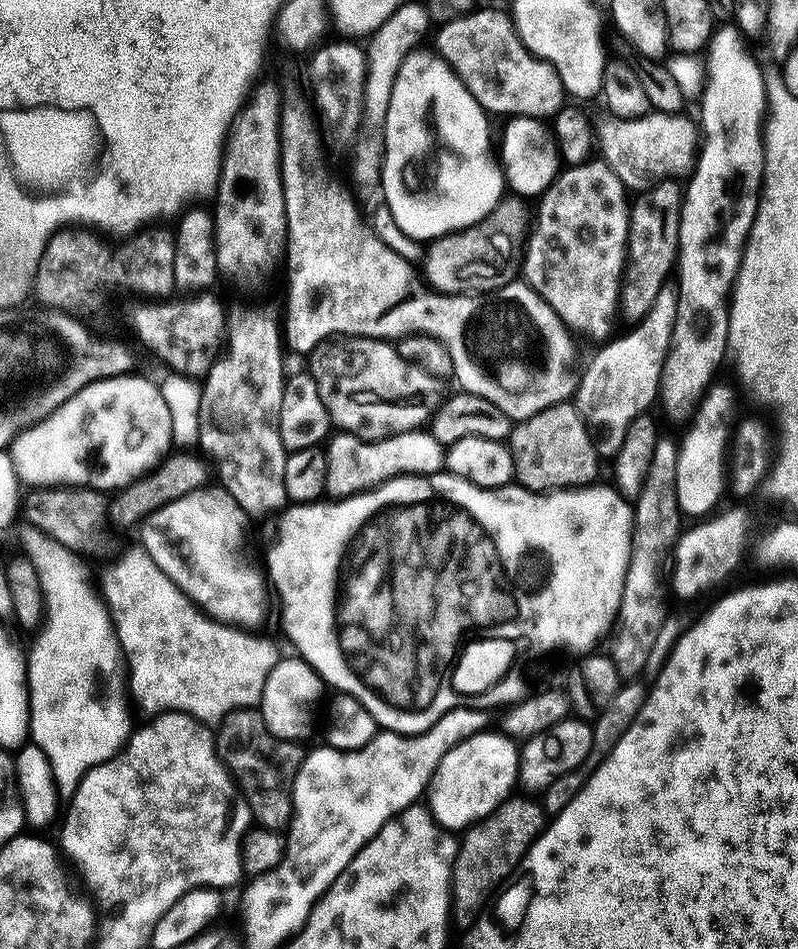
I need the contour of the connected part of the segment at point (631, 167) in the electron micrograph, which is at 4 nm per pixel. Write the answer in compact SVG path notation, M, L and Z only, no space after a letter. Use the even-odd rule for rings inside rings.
M650 110L642 118L607 118L598 124L599 155L618 174L625 189L643 190L660 180L684 178L695 168L702 132L693 117L684 115Z

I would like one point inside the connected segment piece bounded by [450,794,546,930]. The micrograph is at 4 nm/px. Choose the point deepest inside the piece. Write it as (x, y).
(493, 847)

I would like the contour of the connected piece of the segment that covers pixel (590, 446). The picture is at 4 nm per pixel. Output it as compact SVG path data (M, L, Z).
M572 402L552 404L546 410L519 421L506 443L514 460L515 483L532 492L585 487L597 479L596 471L602 464L580 411Z

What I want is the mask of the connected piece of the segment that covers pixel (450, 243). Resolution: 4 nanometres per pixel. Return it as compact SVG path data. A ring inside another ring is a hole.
M515 194L505 195L504 199L490 210L488 216L474 226L463 228L461 232L439 236L437 240L431 241L422 256L422 276L428 287L435 288L437 292L483 294L493 292L494 289L517 279L522 268L524 245L530 231L530 208L524 204L527 203Z

